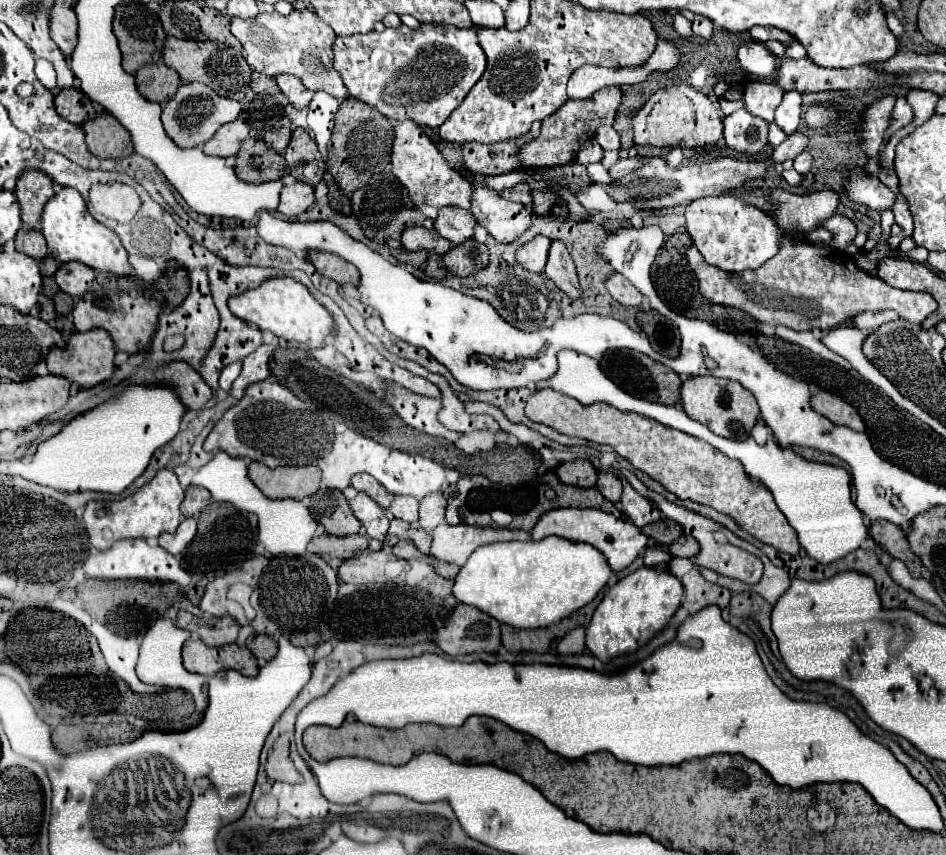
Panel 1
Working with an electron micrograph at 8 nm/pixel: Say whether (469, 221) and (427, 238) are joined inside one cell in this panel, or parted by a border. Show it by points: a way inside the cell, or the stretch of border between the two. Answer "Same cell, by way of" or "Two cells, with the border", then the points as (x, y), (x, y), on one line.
Two cells, with the border (431, 226), (442, 237), (444, 237), (444, 239), (447, 239), (448, 241), (450, 241), (450, 243), (453, 243), (453, 246)

